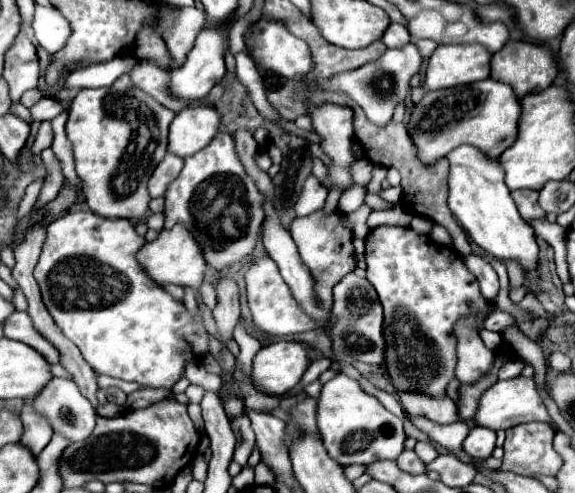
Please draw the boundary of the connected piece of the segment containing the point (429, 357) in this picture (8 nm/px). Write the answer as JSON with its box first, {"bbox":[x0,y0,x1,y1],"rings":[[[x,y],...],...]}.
{"bbox":[365,227,485,395],"rings":[[[375,227],[365,239],[365,259],[367,259],[367,279],[375,287],[379,301],[385,309],[385,367],[393,383],[401,391],[419,391],[427,395],[443,395],[447,383],[455,377],[455,337],[453,323],[473,311],[485,307],[485,299],[479,293],[477,279],[463,265],[461,255],[455,249],[431,241],[427,235],[419,235],[409,227]]]}

